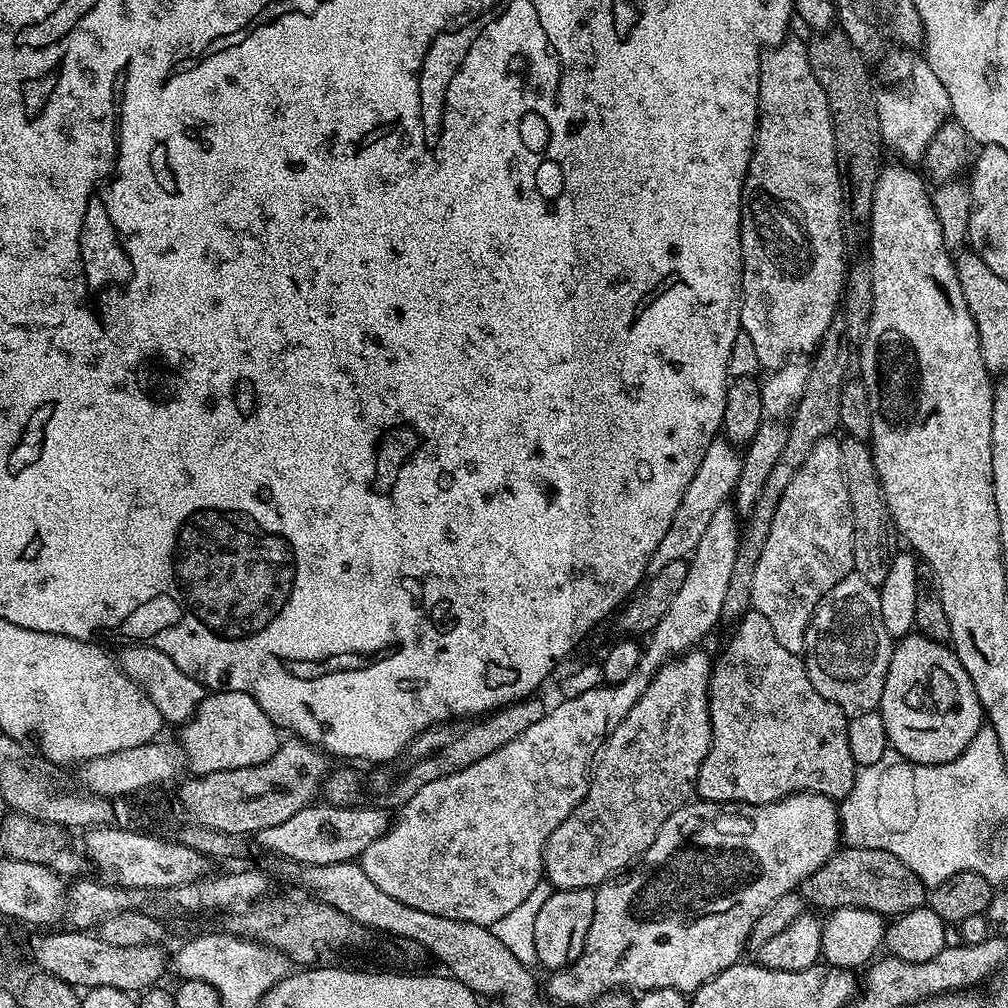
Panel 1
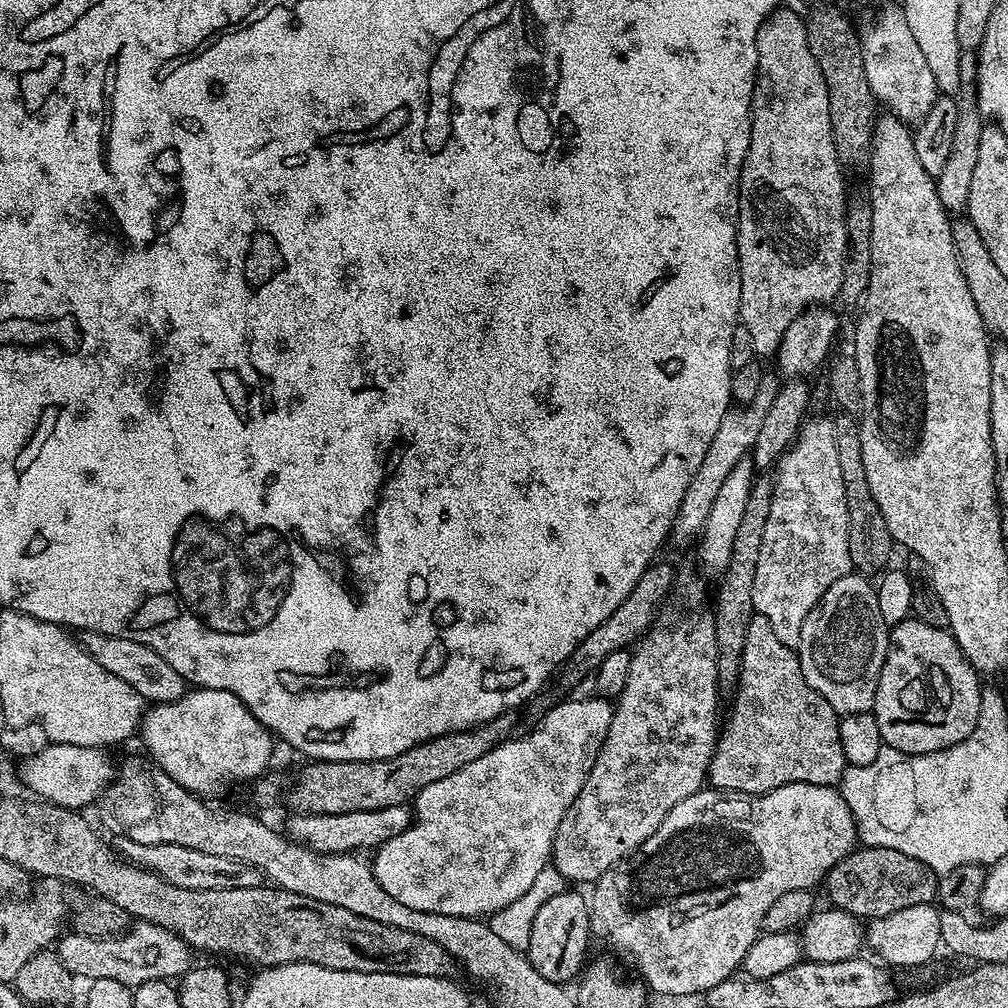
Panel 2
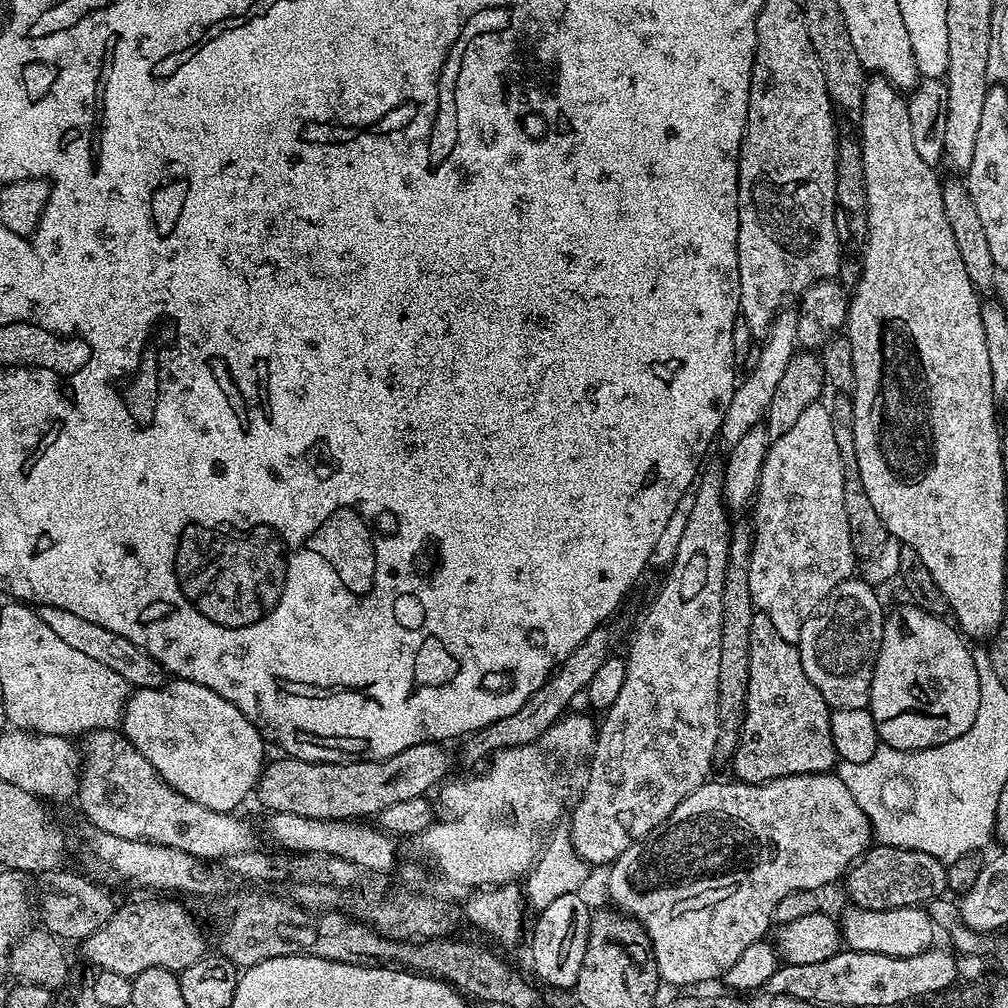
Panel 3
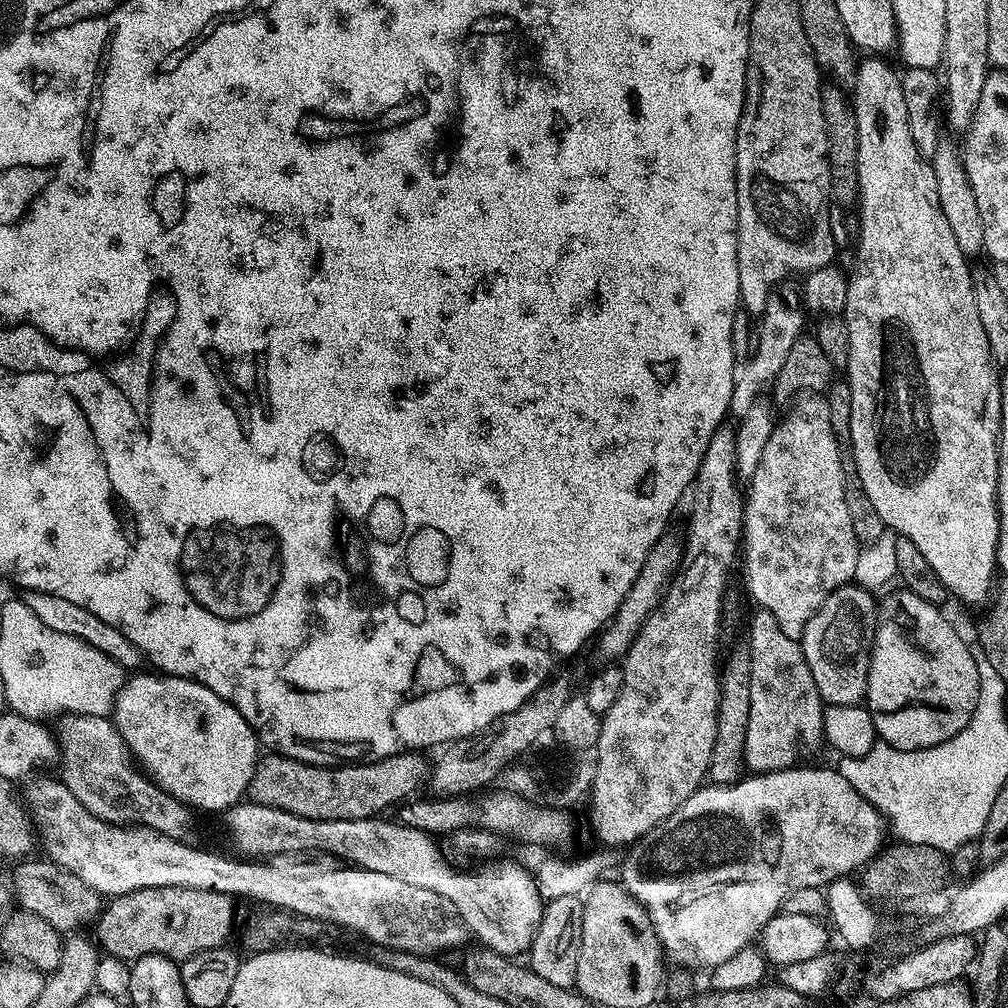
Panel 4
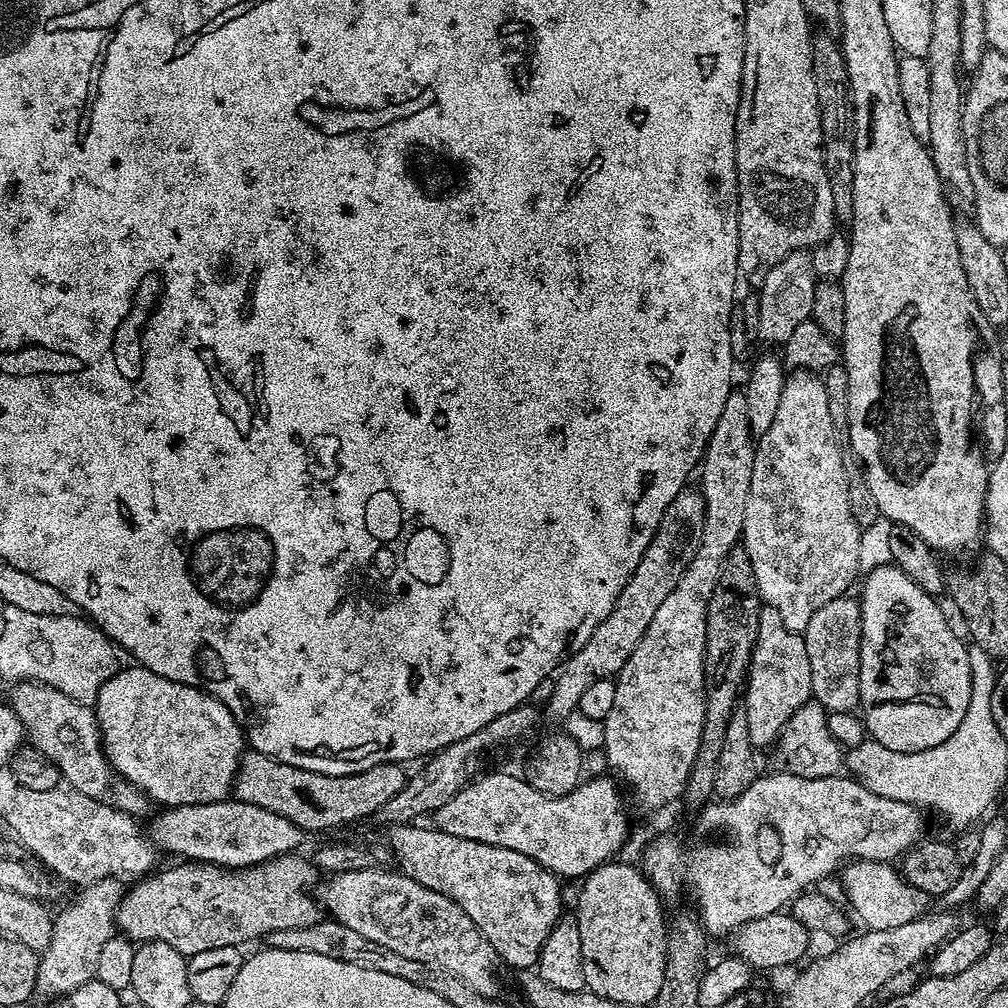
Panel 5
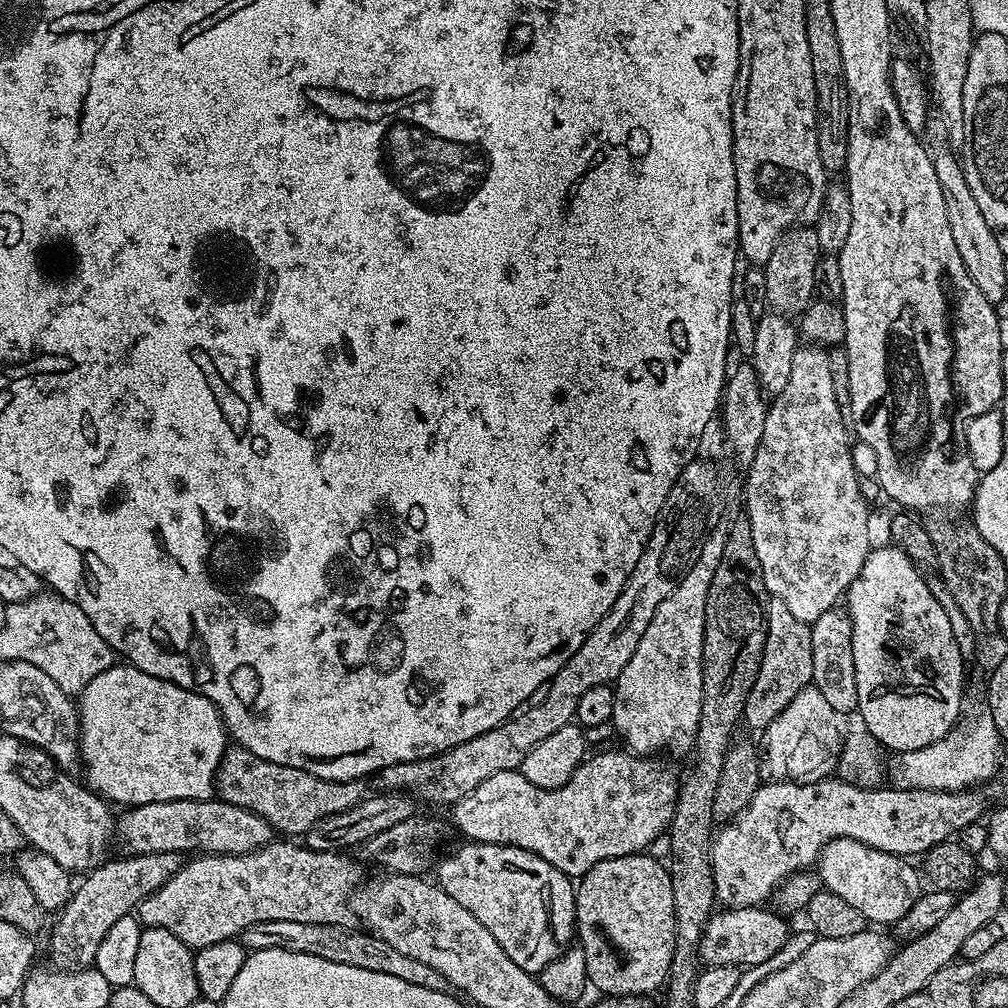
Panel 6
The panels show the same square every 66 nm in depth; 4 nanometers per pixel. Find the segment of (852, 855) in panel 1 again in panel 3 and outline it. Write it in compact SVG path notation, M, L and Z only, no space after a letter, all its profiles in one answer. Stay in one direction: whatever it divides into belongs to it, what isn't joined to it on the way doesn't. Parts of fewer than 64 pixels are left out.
M880 844L869 848L848 869L848 896L855 907L869 908L872 911L924 906L936 897L943 897L949 891L947 874L946 865L932 854L922 854L922 850L906 850Z

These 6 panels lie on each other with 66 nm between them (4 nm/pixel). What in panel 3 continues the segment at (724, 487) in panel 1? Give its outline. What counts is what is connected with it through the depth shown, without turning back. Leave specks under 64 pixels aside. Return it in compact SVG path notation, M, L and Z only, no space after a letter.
M787 310L777 312L772 324L768 327L768 335L763 337L761 344L764 345L761 348L759 345L758 351L755 353L756 365L745 376L743 373L742 379L737 383L734 394L730 398L730 406L726 410L726 418L722 422L719 434L719 439L725 440L725 445L736 444L742 438L742 434L746 434L755 424L759 424L765 419L770 402L774 398L774 390L778 390L778 382L782 379L786 366L790 366L790 358L798 351L797 338L797 313L795 311L787 312Z

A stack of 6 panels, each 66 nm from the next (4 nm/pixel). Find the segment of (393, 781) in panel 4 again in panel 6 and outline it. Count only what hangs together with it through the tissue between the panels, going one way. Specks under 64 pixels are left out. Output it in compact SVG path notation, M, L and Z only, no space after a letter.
M230 746L224 751L220 769L216 772L215 795L221 800L230 802L230 806L242 806L242 810L250 810L262 818L277 833L285 832L285 837L300 838L322 818L330 814L342 814L342 810L350 810L359 800L365 799L363 783L360 780L327 780L318 778L301 768L278 762L266 762L266 758L258 758L258 754L250 754L250 750L239 746Z

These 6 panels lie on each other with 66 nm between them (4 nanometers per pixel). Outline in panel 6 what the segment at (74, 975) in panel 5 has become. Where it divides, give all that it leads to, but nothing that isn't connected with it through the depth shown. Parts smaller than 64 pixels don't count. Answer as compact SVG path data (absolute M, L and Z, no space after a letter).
M155 852L138 856L125 855L125 860L105 859L103 864L91 869L84 880L75 885L74 891L59 913L60 921L52 932L52 956L57 965L71 966L73 969L87 968L94 965L98 946L101 945L106 932L118 918L131 913L154 890L179 870L182 863L181 853Z

